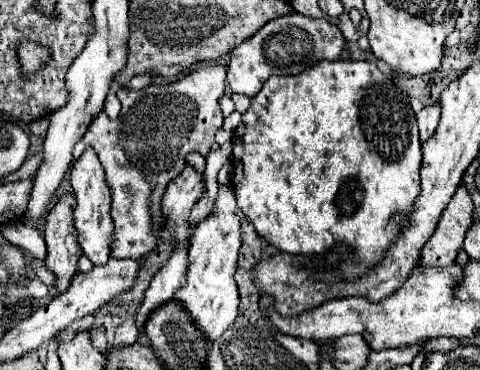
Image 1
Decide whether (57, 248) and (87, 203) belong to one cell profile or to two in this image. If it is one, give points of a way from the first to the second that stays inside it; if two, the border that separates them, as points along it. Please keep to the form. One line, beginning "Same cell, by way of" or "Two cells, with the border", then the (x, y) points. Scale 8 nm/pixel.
Two cells, with the border (73, 193), (77, 203), (76, 208), (74, 209), (74, 221), (79, 235), (78, 243), (82, 248), (83, 254)

